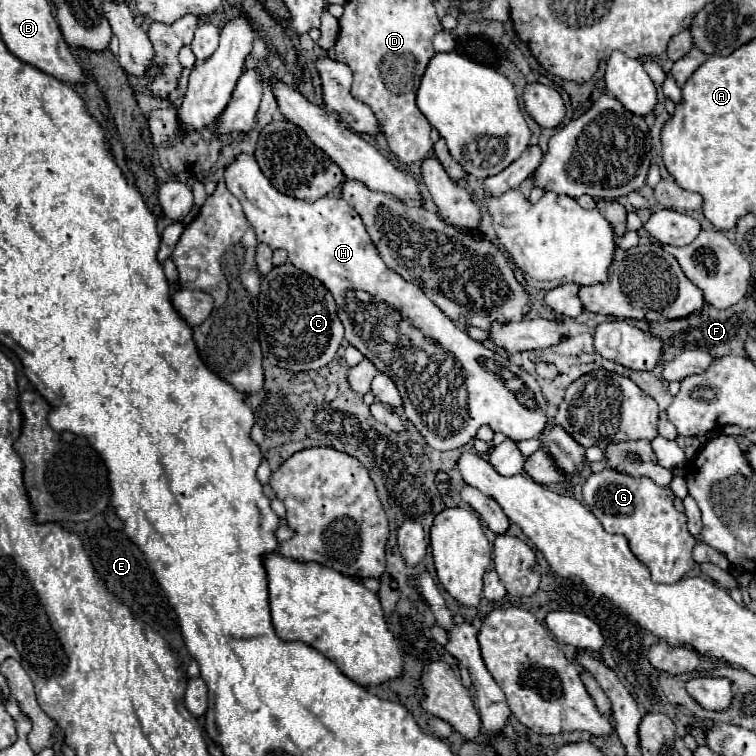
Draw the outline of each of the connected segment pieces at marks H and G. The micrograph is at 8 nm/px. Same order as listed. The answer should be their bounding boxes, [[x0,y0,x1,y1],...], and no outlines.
[[225,153,549,451],[583,467,695,583]]

